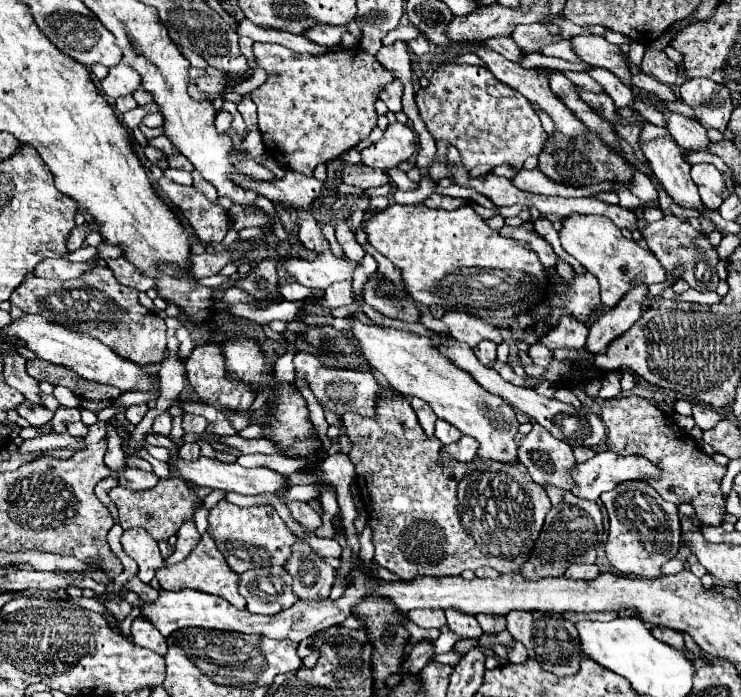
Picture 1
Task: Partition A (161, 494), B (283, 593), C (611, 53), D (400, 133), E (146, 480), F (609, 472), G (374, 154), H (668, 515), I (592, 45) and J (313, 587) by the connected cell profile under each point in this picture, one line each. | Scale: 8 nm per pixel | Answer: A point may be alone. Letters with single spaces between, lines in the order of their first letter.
A
B
C I
D G
E
F
H
J

